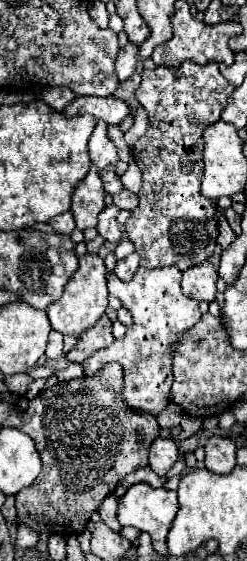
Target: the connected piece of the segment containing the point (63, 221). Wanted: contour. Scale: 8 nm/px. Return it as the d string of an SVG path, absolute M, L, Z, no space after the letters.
M63 212L63 214L55 216L49 224L51 224L53 230L59 232L59 234L71 234L71 232L75 230L75 220L73 220L73 214L71 214L71 212Z

